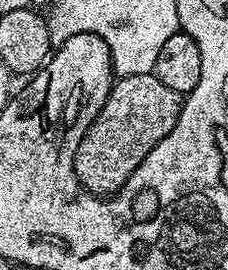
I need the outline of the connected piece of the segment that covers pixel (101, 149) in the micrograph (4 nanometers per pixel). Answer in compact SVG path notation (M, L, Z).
M153 72L130 73L121 76L109 88L101 101L104 102L101 103L96 118L89 123L88 130L80 137L80 142L77 145L75 142L70 160L72 170L80 180L81 189L87 189L89 193L97 195L111 195L119 193L120 188L126 183L126 179L130 179L130 175L134 175L134 171L146 159L146 155L150 155L150 151L154 151L154 147L158 147L158 143L162 143L162 139L166 139L166 135L170 135L170 131L174 131L180 114L182 94L173 91L171 87L166 87L166 83L158 80Z

